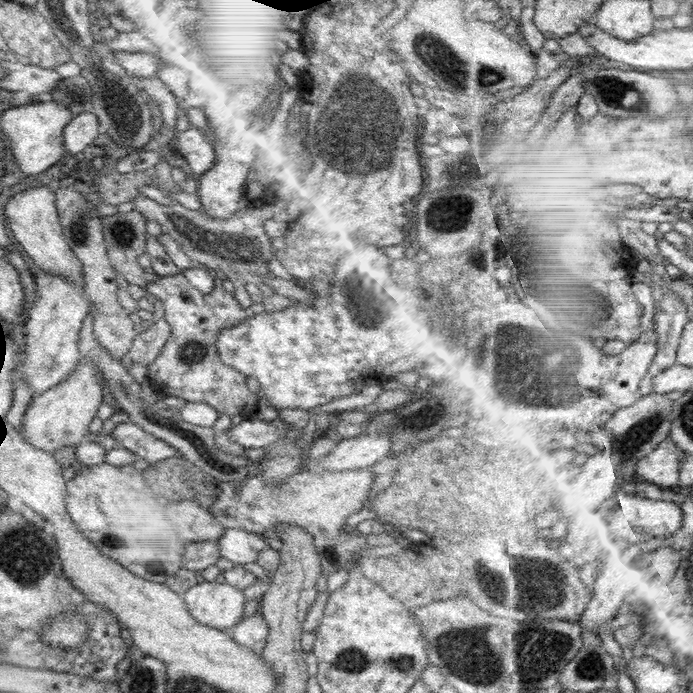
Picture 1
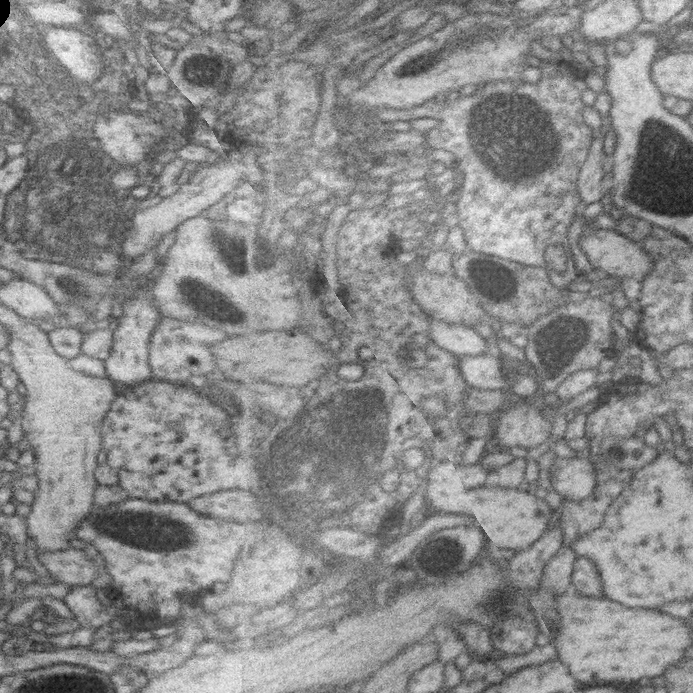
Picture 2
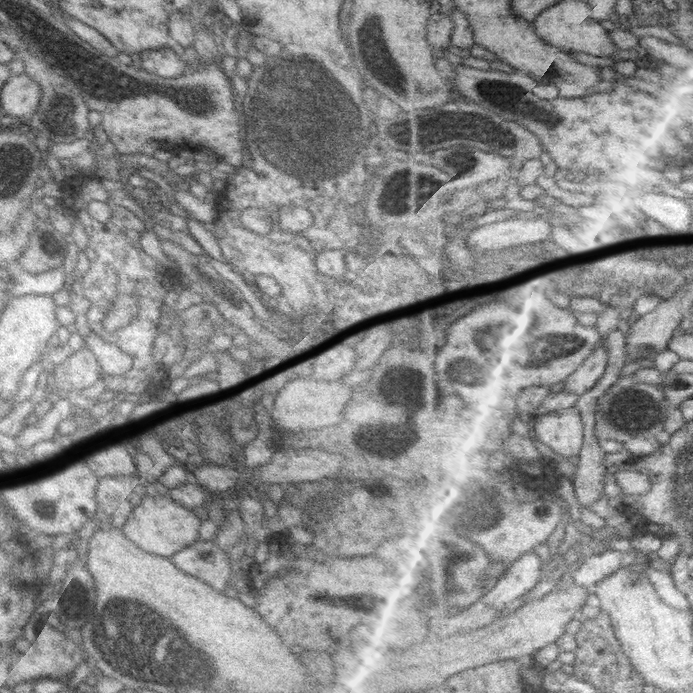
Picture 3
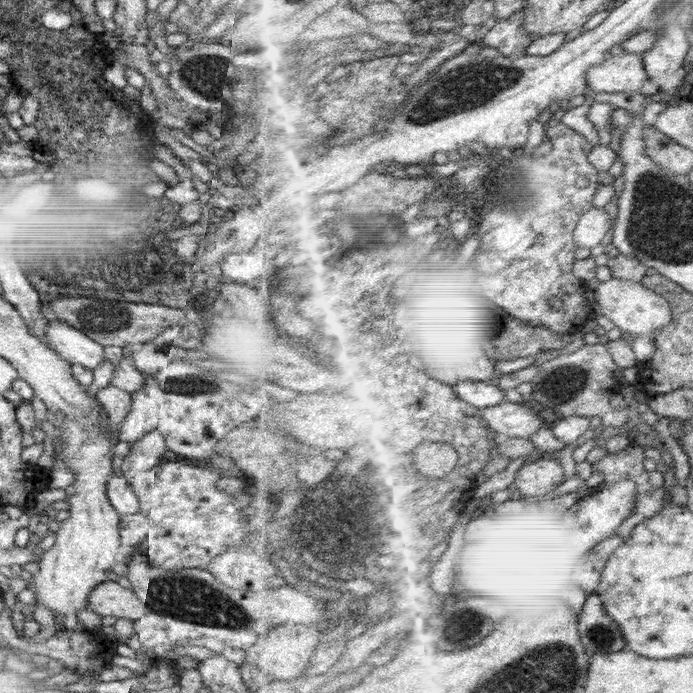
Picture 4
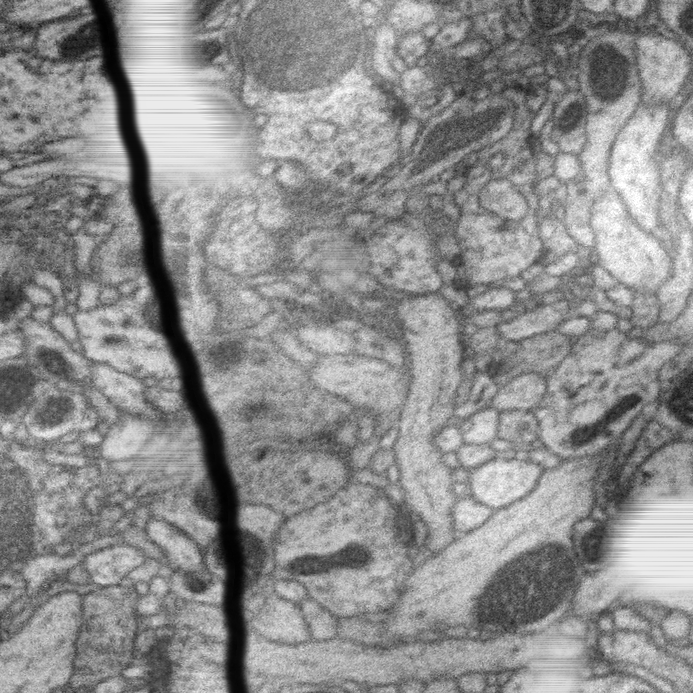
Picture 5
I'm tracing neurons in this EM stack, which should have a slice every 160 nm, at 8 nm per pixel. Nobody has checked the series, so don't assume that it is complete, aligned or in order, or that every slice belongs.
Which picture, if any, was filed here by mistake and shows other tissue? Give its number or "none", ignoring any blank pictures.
none

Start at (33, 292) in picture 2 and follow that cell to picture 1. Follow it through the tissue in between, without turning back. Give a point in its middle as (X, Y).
(598, 483)

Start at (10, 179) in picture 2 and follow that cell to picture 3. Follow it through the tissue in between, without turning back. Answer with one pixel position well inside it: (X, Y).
(673, 213)

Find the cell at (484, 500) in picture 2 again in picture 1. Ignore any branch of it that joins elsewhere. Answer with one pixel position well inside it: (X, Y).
(214, 604)

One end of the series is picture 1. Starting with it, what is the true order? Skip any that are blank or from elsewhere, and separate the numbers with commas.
1, 5, 3, 4, 2

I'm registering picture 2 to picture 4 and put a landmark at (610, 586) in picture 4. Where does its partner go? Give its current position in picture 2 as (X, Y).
(610, 540)

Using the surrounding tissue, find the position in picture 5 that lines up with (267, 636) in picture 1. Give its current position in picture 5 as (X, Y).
(467, 519)

